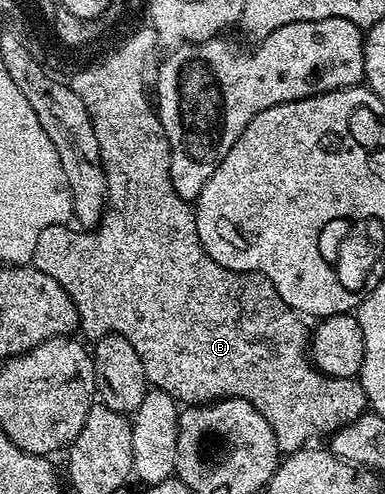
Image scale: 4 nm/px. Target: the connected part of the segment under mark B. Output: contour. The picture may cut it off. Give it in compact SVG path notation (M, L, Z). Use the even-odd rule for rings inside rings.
M151 32L138 33L137 37L134 37L134 40L130 41L130 44L126 45L121 53L106 61L105 65L99 65L96 69L82 73L82 76L77 77L77 80L74 81L74 91L76 91L76 95L80 95L80 99L84 99L84 107L88 107L88 115L94 121L96 143L100 143L100 159L106 172L106 210L102 216L102 222L93 231L83 231L78 227L70 229L69 224L44 227L44 231L40 231L40 239L36 239L36 251L32 264L35 269L44 271L44 275L52 275L52 279L56 279L56 283L60 283L60 287L64 287L64 291L68 291L78 312L81 332L86 332L90 339L104 337L107 333L118 333L124 339L128 339L128 343L132 343L132 347L136 347L136 355L140 355L140 363L144 363L146 380L153 388L165 389L179 402L190 405L221 401L223 397L244 399L248 403L252 403L252 407L256 407L256 411L260 411L260 415L264 415L264 419L272 427L272 431L276 435L279 454L294 453L300 448L317 442L314 441L317 437L329 438L331 433L352 423L360 414L367 412L366 393L362 390L361 380L352 377L330 377L326 373L321 373L314 366L308 352L308 329L298 322L301 320L296 316L294 310L288 307L288 303L284 303L284 299L280 299L276 287L268 278L262 276L261 273L237 273L220 267L220 263L216 263L212 259L212 255L208 255L208 251L204 251L198 238L198 228L191 202L180 199L180 195L176 195L176 191L172 187L168 135L164 135L164 127L160 123L152 101L144 98L140 91L142 84L138 70L141 68L143 56L147 50L150 50L151 44Z

